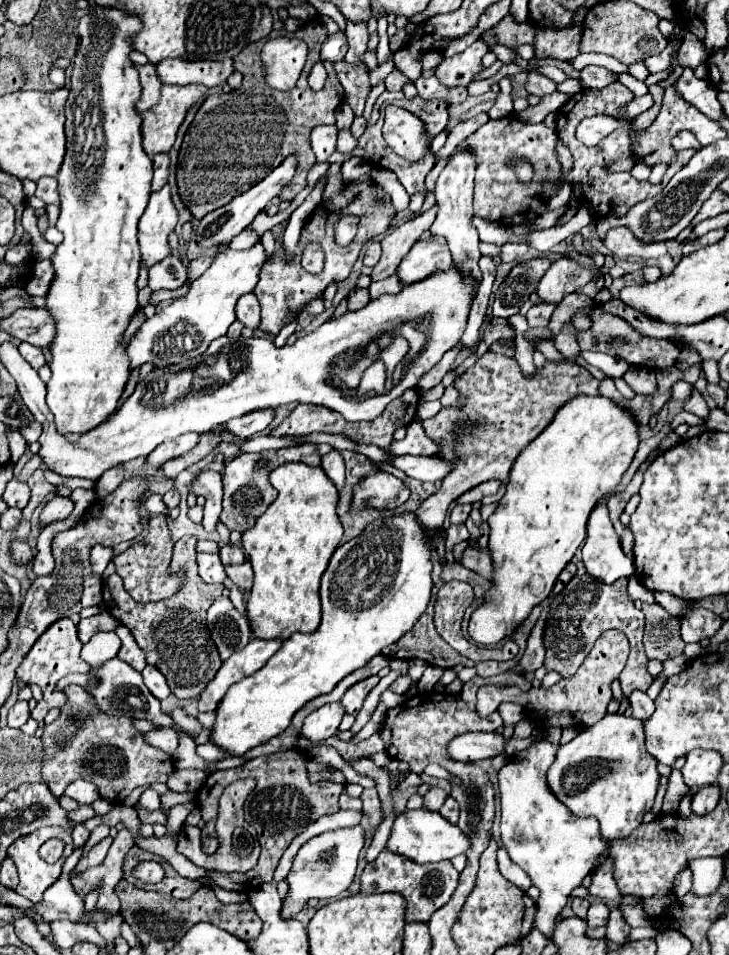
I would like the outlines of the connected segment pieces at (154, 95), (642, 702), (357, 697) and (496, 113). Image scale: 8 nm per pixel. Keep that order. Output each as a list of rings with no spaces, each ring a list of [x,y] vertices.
[[[136,64],[136,70],[138,70],[138,76],[140,76],[140,86],[142,86],[142,96],[136,102],[136,110],[142,112],[142,110],[152,108],[158,102],[162,82],[158,80],[152,64],[144,64],[144,66]]]
[[[636,690],[630,698],[630,706],[632,706],[632,710],[634,710],[634,718],[638,718],[638,720],[642,720],[642,722],[646,722],[652,714],[654,714],[654,710],[656,710],[656,706],[654,706],[654,700],[650,700],[644,692],[640,692],[640,690]]]
[[[372,676],[372,678],[366,678],[364,682],[358,682],[356,686],[352,686],[352,690],[348,690],[348,692],[344,694],[344,698],[340,700],[340,704],[344,706],[344,712],[356,716],[356,714],[360,712],[360,708],[362,708],[364,698],[366,698],[368,692],[378,684],[378,680],[380,680],[380,676]]]
[[[504,76],[500,82],[500,94],[494,102],[494,106],[488,110],[488,116],[490,118],[502,118],[506,114],[512,112],[512,96],[510,96],[510,78]]]

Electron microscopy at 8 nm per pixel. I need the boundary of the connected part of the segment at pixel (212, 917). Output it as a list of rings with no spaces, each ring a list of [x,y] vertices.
[[[126,880],[118,882],[114,892],[118,894],[118,898],[122,902],[120,914],[124,916],[124,922],[130,924],[130,928],[136,936],[184,936],[198,922],[216,924],[218,928],[224,928],[226,932],[230,932],[238,938],[256,938],[256,934],[260,934],[260,930],[262,930],[262,922],[260,922],[258,914],[252,910],[250,902],[222,904],[214,896],[214,890],[208,886],[198,888],[186,900],[174,900],[172,896],[160,896],[158,892],[146,892],[136,886],[130,888],[130,884]]]

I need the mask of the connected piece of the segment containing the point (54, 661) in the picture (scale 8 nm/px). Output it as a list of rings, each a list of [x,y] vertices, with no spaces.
[[[62,618],[60,622],[54,622],[38,640],[36,644],[30,648],[30,652],[24,656],[22,664],[18,666],[16,674],[20,680],[24,680],[26,684],[38,684],[44,690],[44,698],[38,702],[38,706],[32,710],[32,718],[42,722],[44,716],[52,710],[52,708],[60,708],[64,706],[64,694],[56,692],[56,682],[60,678],[64,678],[70,672],[86,672],[90,670],[90,664],[86,664],[80,658],[80,650],[82,650],[82,642],[78,640],[78,632],[76,632],[76,624],[70,618]]]

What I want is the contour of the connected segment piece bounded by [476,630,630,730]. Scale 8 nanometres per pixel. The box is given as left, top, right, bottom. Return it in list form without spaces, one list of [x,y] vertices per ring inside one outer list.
[[[606,630],[594,644],[592,652],[588,654],[584,666],[576,672],[576,676],[568,680],[560,680],[558,684],[550,688],[532,688],[528,692],[522,692],[516,686],[482,686],[478,690],[478,704],[476,710],[480,716],[488,716],[498,710],[502,702],[516,702],[524,708],[524,714],[528,720],[532,720],[538,728],[546,730],[552,726],[566,728],[566,726],[592,726],[594,722],[602,720],[606,716],[608,702],[612,700],[610,684],[620,676],[626,656],[630,654],[630,644],[624,632],[620,630]]]

